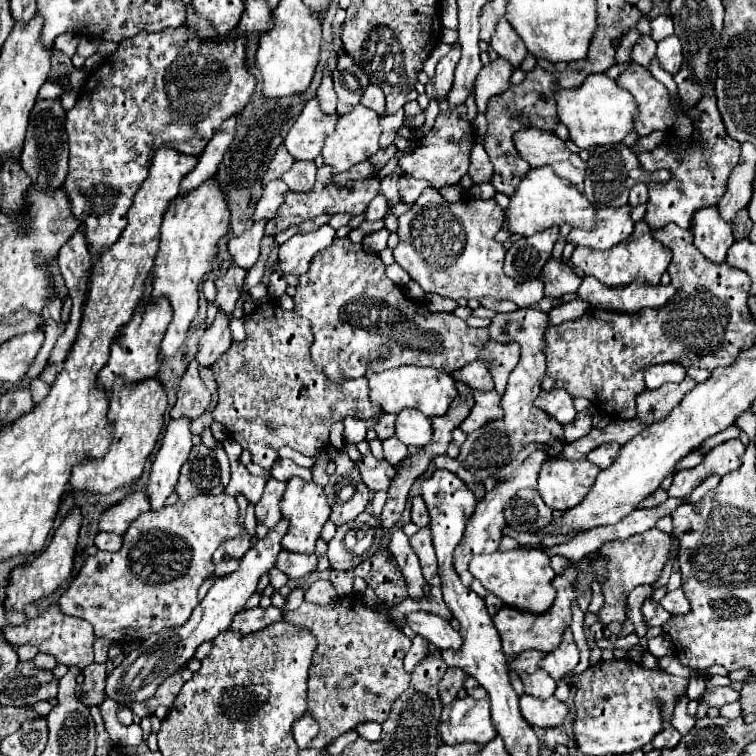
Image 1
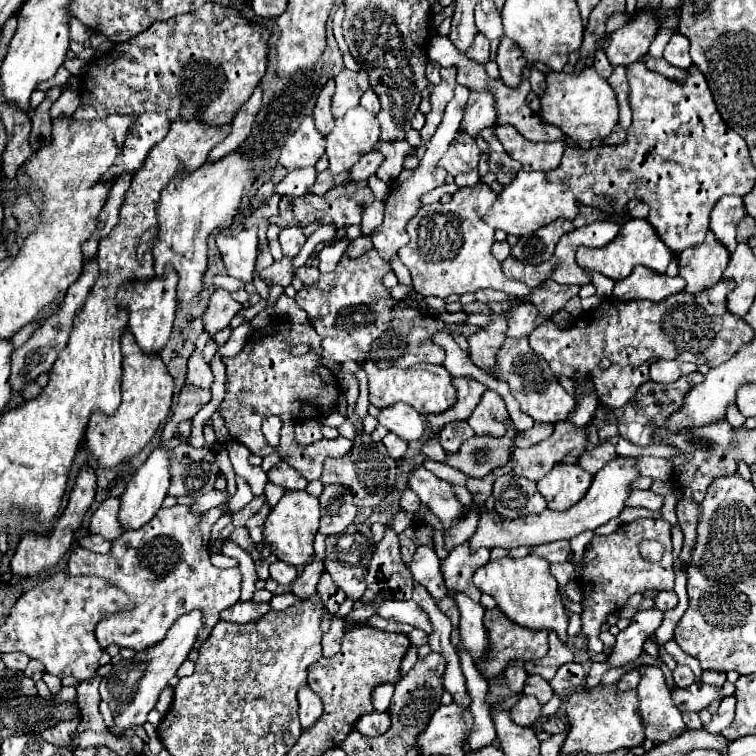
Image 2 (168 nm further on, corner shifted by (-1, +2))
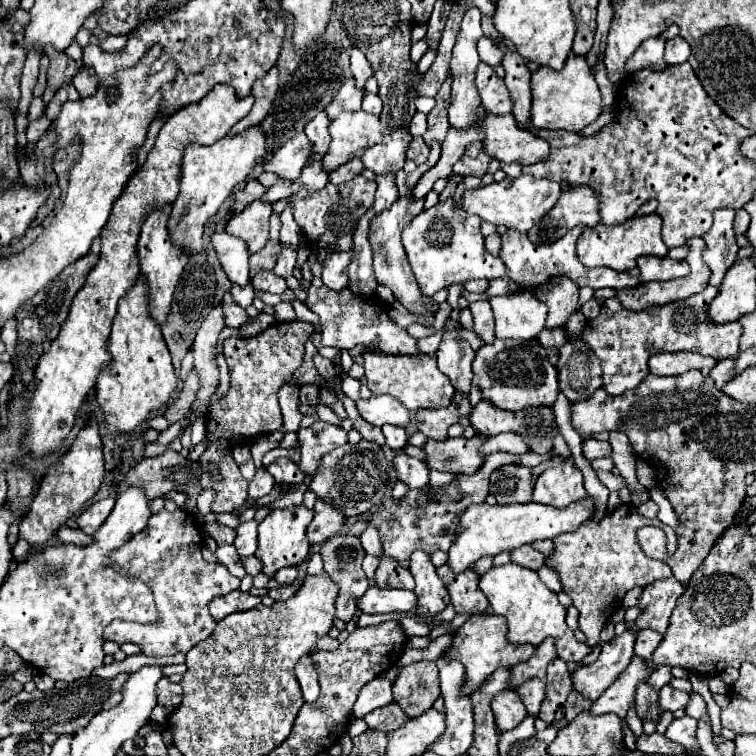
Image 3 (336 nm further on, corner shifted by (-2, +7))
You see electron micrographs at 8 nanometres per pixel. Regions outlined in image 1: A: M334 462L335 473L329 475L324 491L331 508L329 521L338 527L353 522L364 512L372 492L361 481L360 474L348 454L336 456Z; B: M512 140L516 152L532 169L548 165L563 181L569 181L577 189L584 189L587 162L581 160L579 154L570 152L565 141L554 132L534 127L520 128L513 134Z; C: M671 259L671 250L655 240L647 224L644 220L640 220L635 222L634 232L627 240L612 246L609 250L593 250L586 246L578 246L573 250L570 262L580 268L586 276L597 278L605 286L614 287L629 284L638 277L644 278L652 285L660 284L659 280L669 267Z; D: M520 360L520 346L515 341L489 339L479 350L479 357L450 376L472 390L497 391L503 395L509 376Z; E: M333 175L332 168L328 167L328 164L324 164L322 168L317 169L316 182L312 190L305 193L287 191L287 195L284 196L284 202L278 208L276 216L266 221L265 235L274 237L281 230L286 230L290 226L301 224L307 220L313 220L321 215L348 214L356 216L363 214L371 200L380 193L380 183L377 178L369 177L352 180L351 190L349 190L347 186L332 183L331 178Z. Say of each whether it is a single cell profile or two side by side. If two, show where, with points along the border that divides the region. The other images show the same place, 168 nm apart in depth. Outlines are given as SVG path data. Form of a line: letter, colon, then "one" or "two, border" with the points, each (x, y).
A: one
B: one
C: one
D: two, border (478, 359), (482, 359), (487, 364), (487, 371), (490, 374), (494, 388)
E: one

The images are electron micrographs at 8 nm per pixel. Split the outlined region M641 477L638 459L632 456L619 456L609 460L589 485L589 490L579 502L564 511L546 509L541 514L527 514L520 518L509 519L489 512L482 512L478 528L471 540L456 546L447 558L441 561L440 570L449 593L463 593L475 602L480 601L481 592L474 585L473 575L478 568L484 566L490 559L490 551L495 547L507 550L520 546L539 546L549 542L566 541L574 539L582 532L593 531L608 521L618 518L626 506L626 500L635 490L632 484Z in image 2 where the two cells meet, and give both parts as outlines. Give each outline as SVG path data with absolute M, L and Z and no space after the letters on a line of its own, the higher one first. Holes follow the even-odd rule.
M619 456L609 460L589 485L589 490L579 502L564 511L546 509L541 514L527 514L520 518L509 519L489 512L482 512L478 528L471 538L471 551L481 547L492 549L502 547L507 550L520 546L539 546L549 542L574 539L582 532L593 531L608 521L618 518L626 506L626 500L635 490L632 484L641 477L638 459L632 456Z
M471 540L456 546L447 558L441 561L440 570L449 593L463 593L475 602L480 601L481 592L474 585L473 575L478 568L484 566L490 559L490 551L486 547L471 551Z

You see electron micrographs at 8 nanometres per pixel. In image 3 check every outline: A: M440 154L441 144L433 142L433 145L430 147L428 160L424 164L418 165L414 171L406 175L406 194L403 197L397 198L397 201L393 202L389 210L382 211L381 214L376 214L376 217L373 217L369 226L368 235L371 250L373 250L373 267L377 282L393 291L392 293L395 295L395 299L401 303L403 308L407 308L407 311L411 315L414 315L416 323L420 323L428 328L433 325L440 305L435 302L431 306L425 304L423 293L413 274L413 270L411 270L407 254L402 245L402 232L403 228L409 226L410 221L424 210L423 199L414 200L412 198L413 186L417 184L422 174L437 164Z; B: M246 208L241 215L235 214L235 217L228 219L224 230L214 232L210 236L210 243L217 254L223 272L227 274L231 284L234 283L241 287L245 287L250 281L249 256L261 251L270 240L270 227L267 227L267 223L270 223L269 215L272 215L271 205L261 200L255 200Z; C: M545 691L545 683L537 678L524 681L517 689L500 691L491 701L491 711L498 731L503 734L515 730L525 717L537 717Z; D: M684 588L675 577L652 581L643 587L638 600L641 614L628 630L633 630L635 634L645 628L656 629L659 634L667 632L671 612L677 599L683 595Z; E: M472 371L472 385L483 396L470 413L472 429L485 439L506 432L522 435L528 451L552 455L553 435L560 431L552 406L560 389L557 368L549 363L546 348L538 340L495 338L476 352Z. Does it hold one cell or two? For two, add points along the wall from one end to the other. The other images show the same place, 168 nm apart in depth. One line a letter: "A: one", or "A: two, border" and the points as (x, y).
A: one
B: two, border (224, 229), (230, 234), (236, 234), (244, 242), (250, 255)
C: two, border (513, 690), (522, 702), (527, 716)
D: one
E: two, border (483, 400), (501, 409), (512, 411), (541, 404), (551, 406)

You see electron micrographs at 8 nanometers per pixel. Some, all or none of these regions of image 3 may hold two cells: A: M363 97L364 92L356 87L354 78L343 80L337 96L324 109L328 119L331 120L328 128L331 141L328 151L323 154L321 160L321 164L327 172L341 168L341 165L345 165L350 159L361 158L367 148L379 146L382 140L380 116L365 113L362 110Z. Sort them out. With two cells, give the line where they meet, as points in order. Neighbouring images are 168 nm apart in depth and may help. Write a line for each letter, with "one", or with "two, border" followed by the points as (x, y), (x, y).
A: two, border (361, 110), (343, 110), (331, 120)

